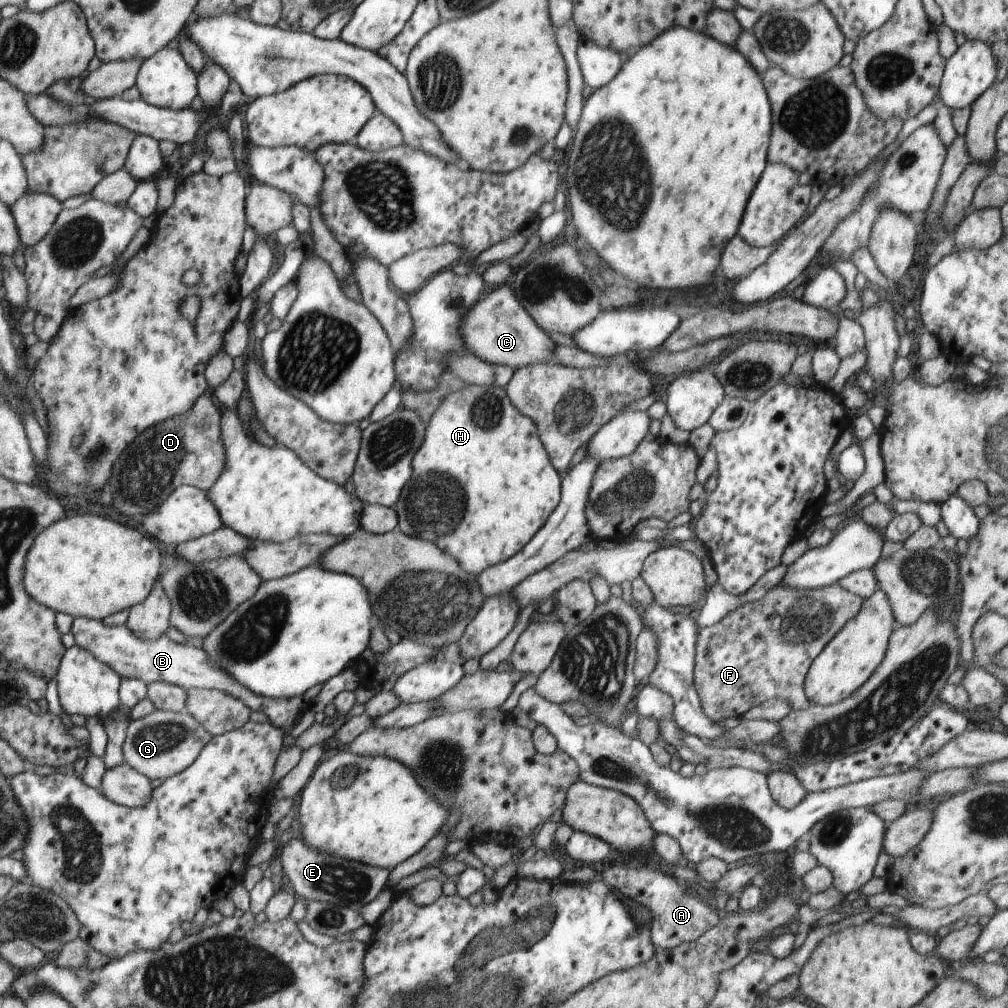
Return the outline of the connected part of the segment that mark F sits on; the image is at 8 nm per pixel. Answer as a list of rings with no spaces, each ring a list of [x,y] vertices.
[[[839,583],[812,590],[792,590],[778,584],[770,588],[764,598],[742,604],[714,626],[699,629],[693,685],[703,713],[716,722],[740,719],[752,707],[760,706],[770,698],[784,698],[790,702],[792,711],[806,710],[811,705],[805,693],[805,678],[810,665],[846,622],[860,612],[863,600],[844,590]]]

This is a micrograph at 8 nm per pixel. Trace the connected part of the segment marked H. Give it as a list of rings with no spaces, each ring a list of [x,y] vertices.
[[[495,384],[462,386],[460,390],[454,390],[452,394],[448,394],[440,402],[438,410],[432,414],[430,422],[426,425],[422,446],[416,450],[416,454],[412,458],[412,478],[404,486],[400,498],[398,498],[398,502],[394,506],[399,520],[398,528],[404,534],[408,534],[408,536],[434,542],[436,546],[440,546],[440,550],[444,550],[446,554],[452,554],[452,558],[456,558],[456,562],[460,564],[460,568],[464,572],[479,575],[487,568],[512,558],[544,526],[550,514],[558,506],[561,497],[562,477],[554,466],[552,466],[550,457],[546,450],[544,450],[542,442],[540,442],[536,423],[529,416],[522,414],[510,402],[505,387],[499,387]]]

